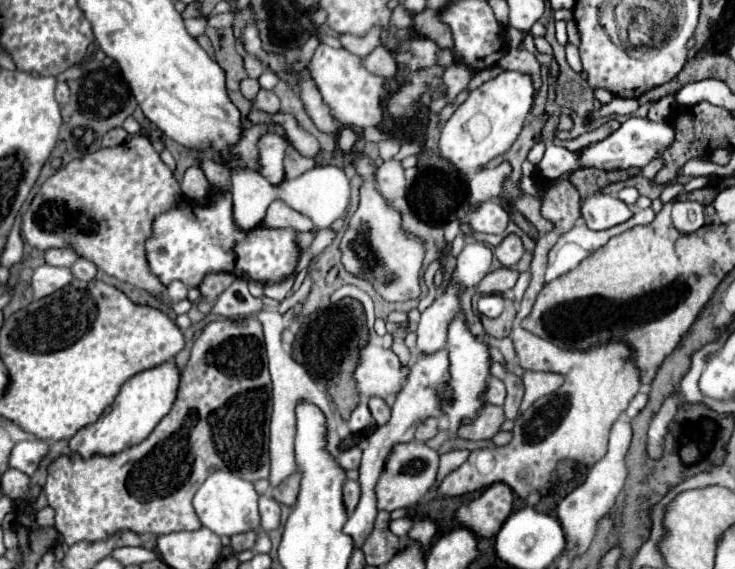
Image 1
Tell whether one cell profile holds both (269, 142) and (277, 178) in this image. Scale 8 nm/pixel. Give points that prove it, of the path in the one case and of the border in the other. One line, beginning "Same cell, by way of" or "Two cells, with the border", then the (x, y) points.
Same cell, by way of (278, 144)

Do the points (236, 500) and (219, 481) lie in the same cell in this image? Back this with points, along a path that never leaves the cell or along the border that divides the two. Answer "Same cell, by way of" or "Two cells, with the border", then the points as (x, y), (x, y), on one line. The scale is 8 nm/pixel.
Same cell, by way of (227, 491)

